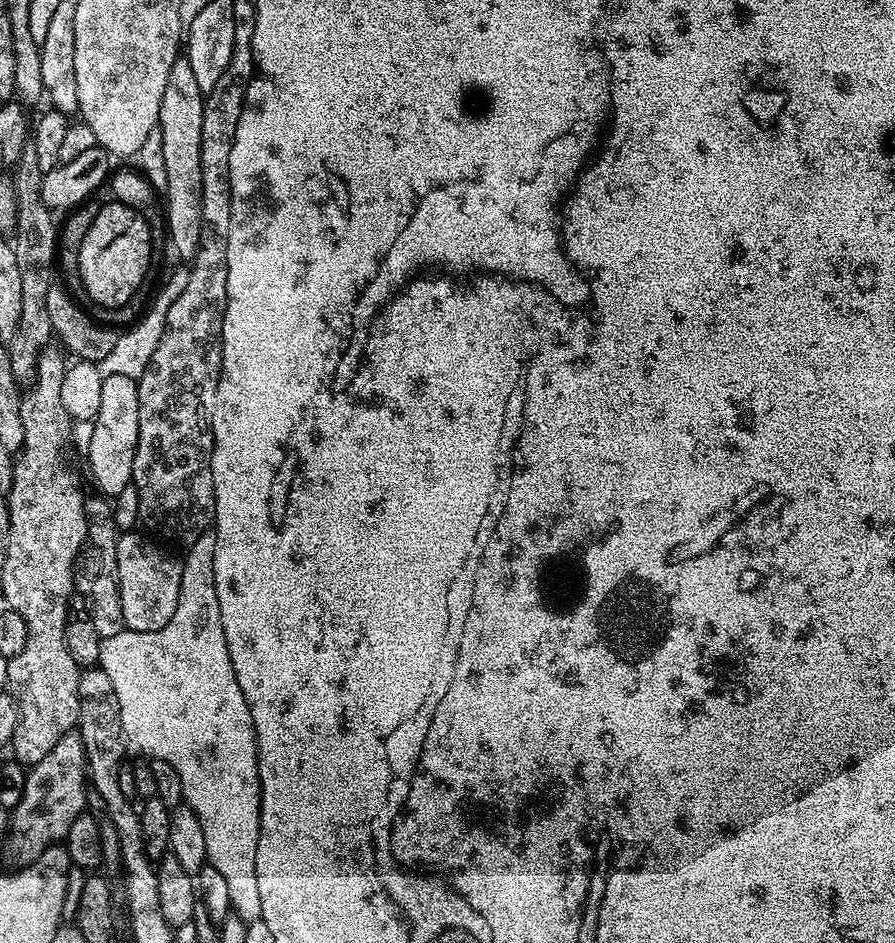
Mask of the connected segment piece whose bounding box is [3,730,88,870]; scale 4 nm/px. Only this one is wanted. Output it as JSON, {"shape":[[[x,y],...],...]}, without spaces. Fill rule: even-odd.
{"shape":[[[76,730],[62,734],[54,750],[42,758],[42,762],[31,765],[26,778],[26,790],[22,802],[11,809],[10,823],[4,840],[4,856],[13,869],[27,868],[45,855],[51,844],[65,839],[78,818],[86,808],[87,758],[83,750],[80,733]]]}

